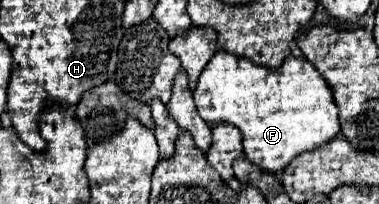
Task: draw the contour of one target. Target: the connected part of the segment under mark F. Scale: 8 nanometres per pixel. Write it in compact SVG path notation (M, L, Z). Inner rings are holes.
M217 51L211 57L211 61L205 65L203 73L199 75L199 83L193 91L193 97L197 111L205 123L213 125L219 121L227 121L237 125L243 135L245 157L269 173L283 171L293 157L297 157L303 151L311 151L317 149L319 145L325 145L341 129L337 105L329 83L305 57L289 55L279 69L267 69L261 65L253 65L251 59Z

